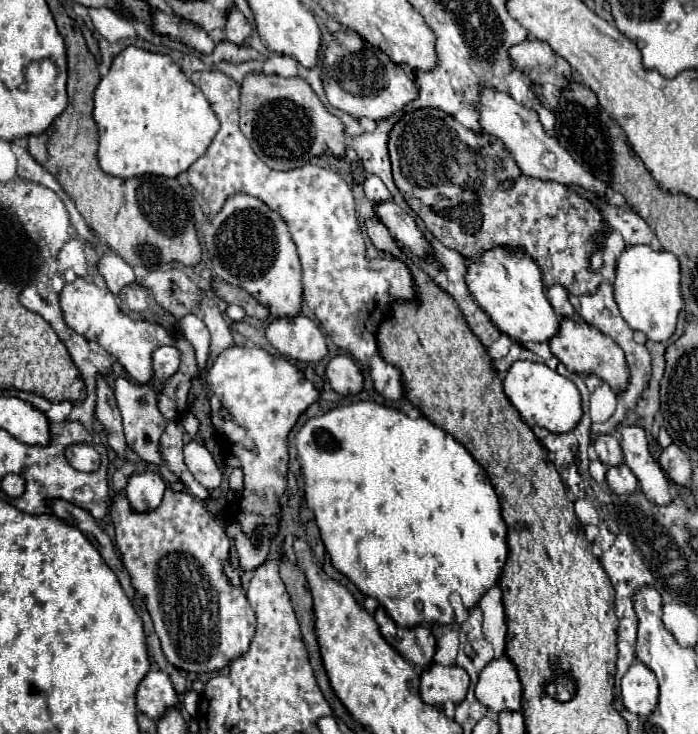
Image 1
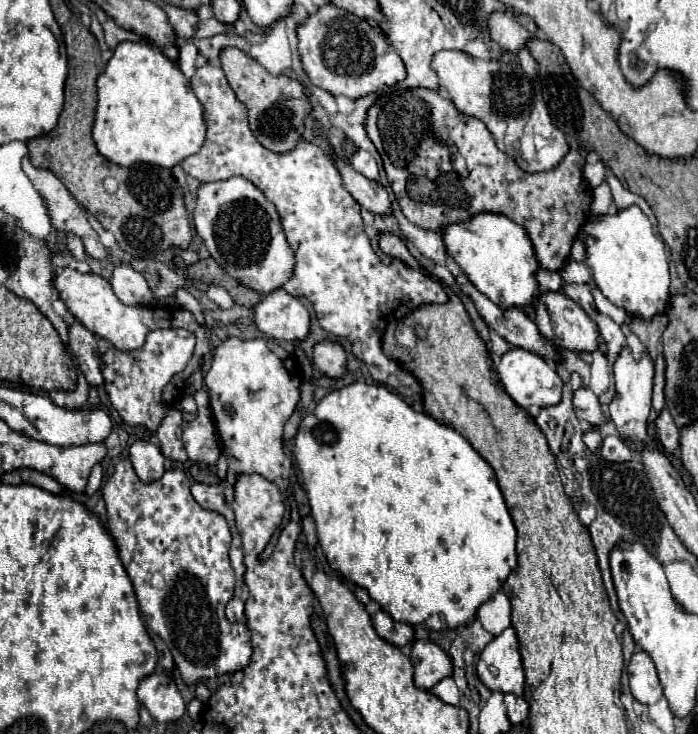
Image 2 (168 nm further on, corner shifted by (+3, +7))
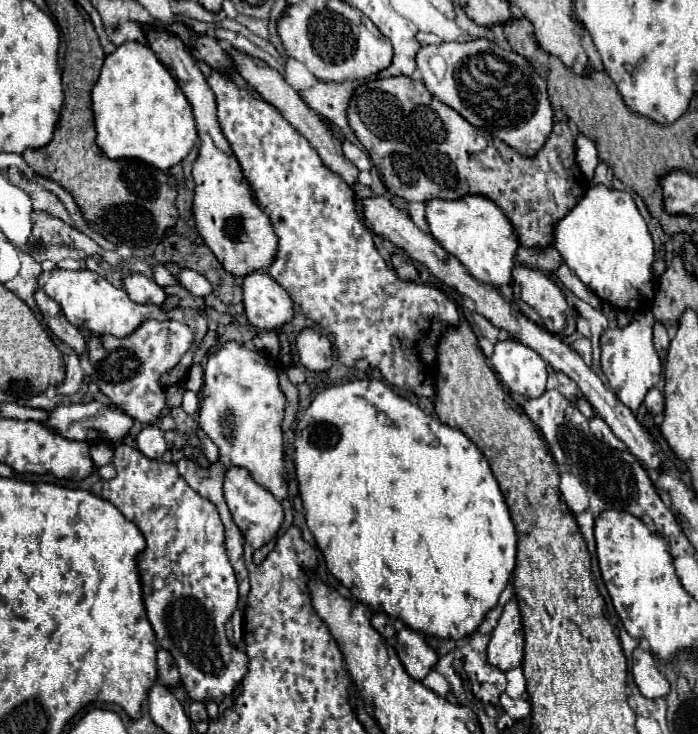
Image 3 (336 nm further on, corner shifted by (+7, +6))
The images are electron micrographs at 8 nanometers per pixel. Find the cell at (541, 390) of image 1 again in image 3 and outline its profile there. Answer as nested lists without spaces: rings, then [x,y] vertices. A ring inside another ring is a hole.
[[[506,339],[506,341],[496,341],[494,345],[494,355],[492,355],[492,367],[500,375],[502,383],[510,391],[518,391],[524,397],[540,397],[546,391],[546,361],[530,347],[522,345],[516,339]]]

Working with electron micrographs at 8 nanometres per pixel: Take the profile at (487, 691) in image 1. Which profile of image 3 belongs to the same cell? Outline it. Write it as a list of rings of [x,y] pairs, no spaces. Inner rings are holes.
[[[512,597],[502,607],[502,615],[490,637],[488,661],[490,665],[508,671],[522,663],[522,655],[524,655],[524,633],[522,633],[520,609],[516,605],[516,599]]]

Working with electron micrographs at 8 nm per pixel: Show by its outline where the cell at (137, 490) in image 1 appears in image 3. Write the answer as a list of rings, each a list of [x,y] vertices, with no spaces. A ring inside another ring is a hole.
[[[146,425],[136,437],[136,445],[150,459],[160,459],[164,455],[164,451],[168,449],[164,431],[158,425]]]

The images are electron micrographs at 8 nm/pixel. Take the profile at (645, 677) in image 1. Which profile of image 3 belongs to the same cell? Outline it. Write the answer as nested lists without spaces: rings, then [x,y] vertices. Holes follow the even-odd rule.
[[[642,647],[634,649],[632,675],[634,675],[634,681],[636,681],[636,685],[644,697],[658,699],[658,697],[668,695],[668,679],[658,669],[656,657]]]

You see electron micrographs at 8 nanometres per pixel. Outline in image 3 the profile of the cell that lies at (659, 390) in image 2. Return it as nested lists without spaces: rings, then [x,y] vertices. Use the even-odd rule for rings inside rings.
[[[654,323],[654,345],[656,345],[656,351],[658,351],[660,359],[666,359],[666,351],[668,351],[668,345],[670,345],[670,335],[668,335],[668,329],[664,327],[664,323]]]

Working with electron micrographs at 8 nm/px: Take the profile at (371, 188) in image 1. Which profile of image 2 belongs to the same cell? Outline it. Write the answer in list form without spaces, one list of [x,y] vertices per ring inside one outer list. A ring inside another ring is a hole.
[[[364,150],[356,152],[350,158],[350,164],[352,164],[352,168],[356,172],[360,172],[362,176],[366,176],[368,180],[378,180],[378,164],[376,164],[376,160],[368,152],[364,152]]]

